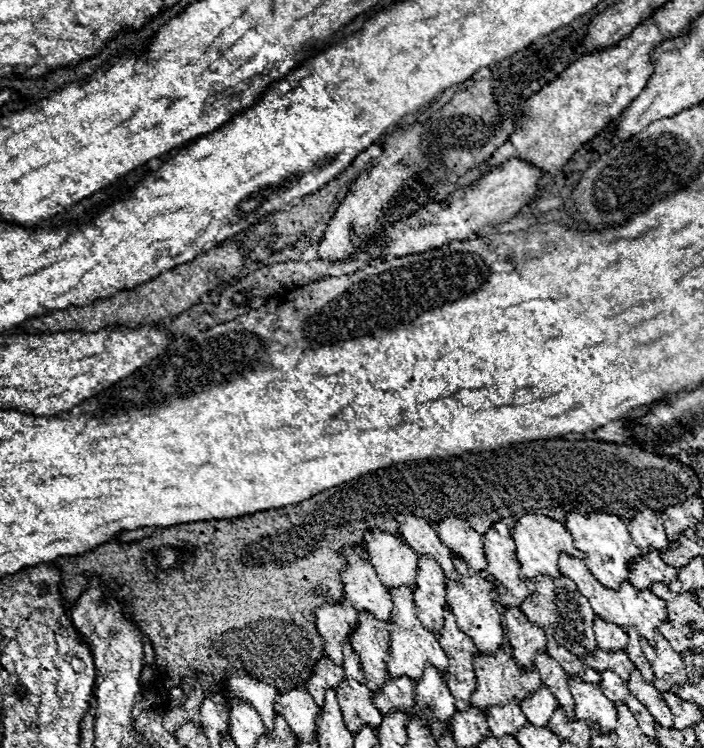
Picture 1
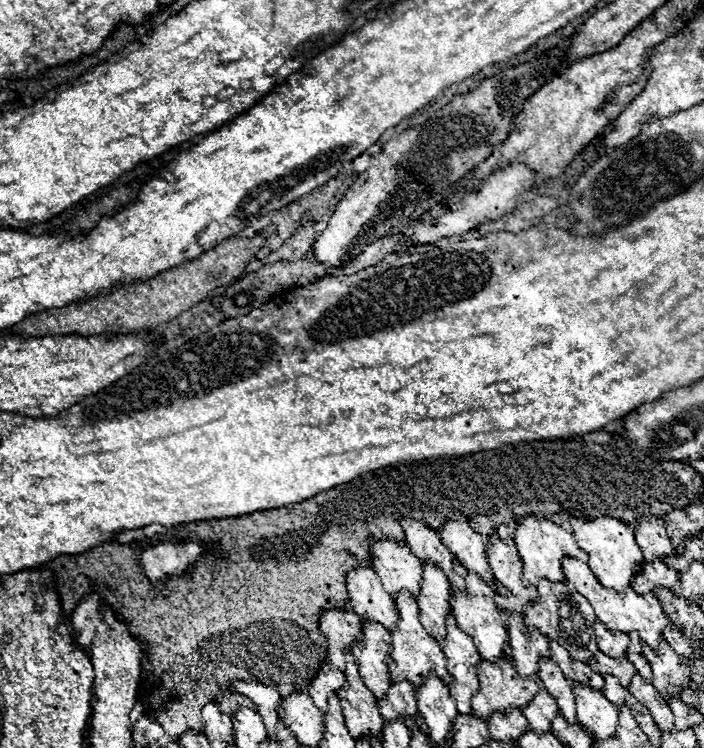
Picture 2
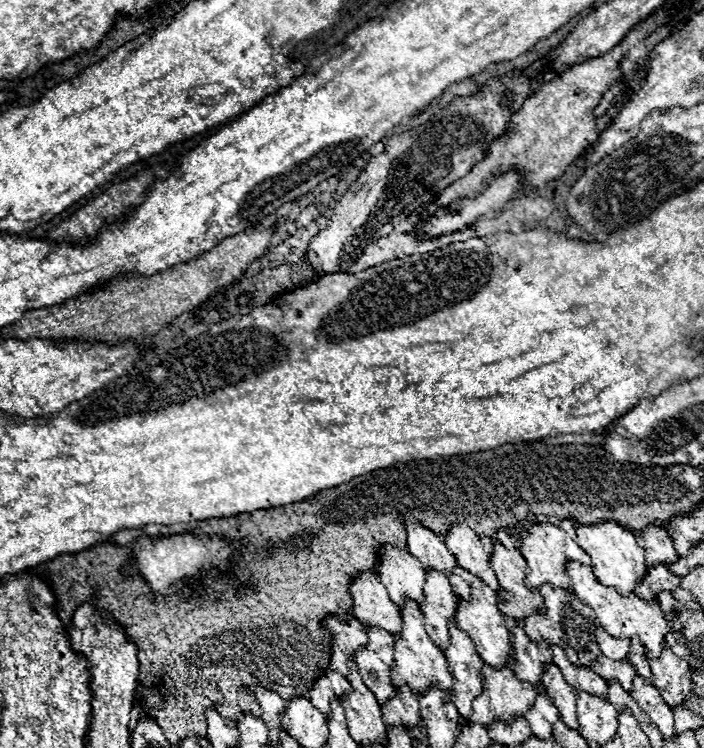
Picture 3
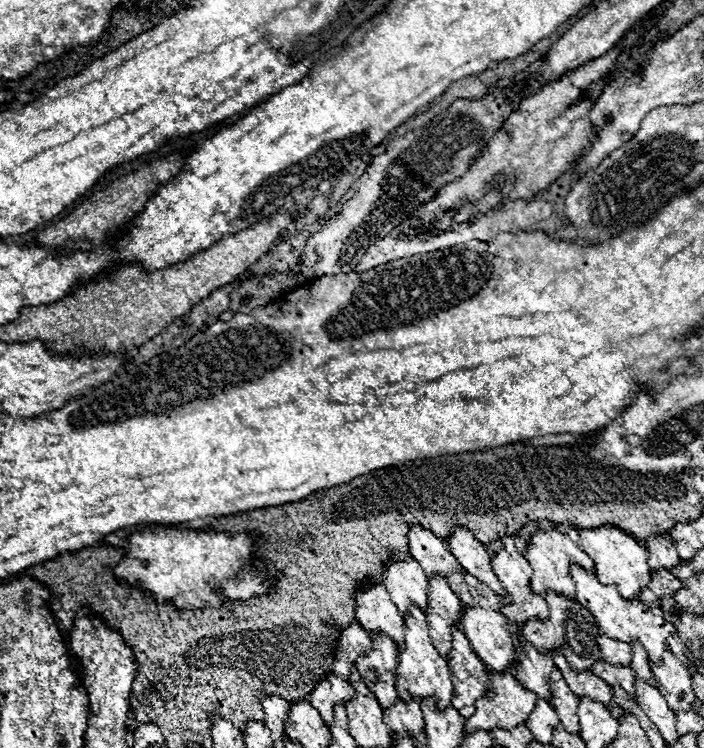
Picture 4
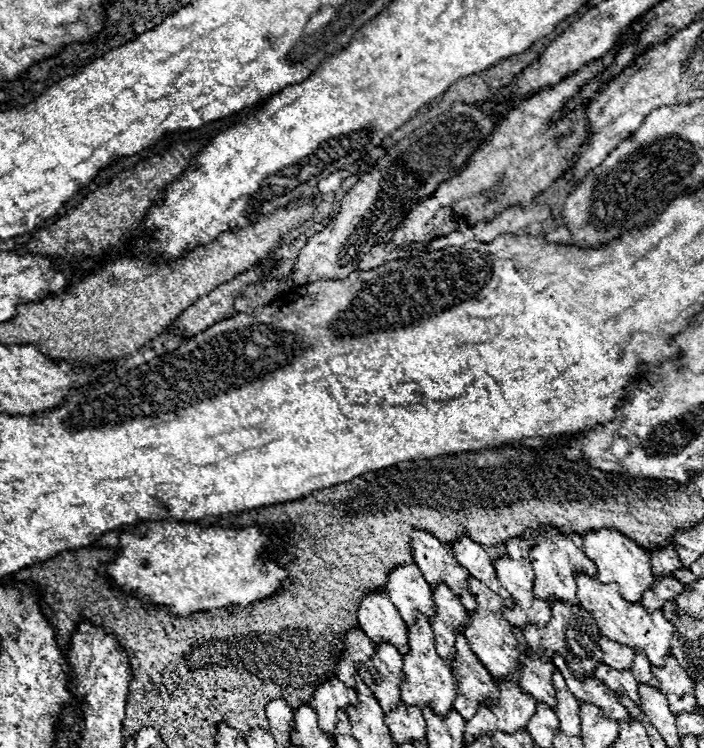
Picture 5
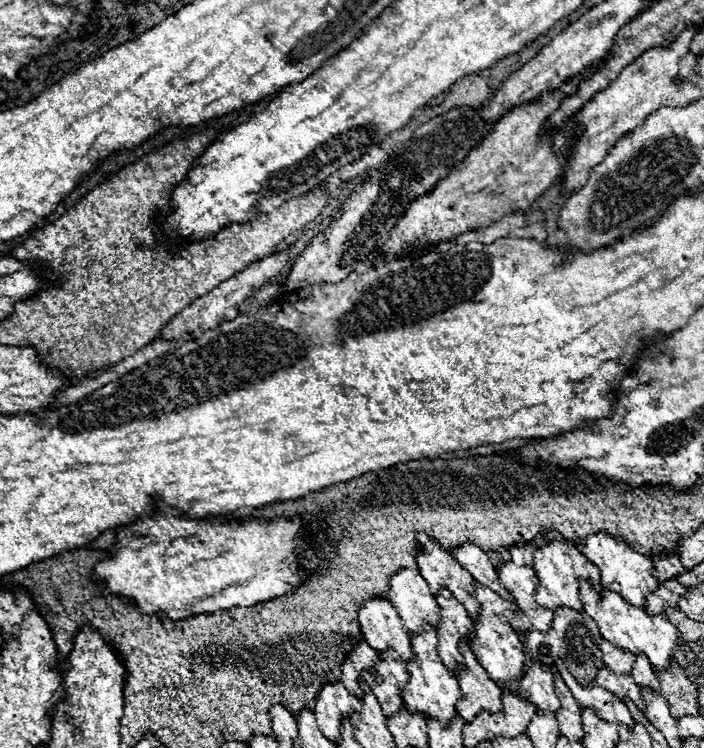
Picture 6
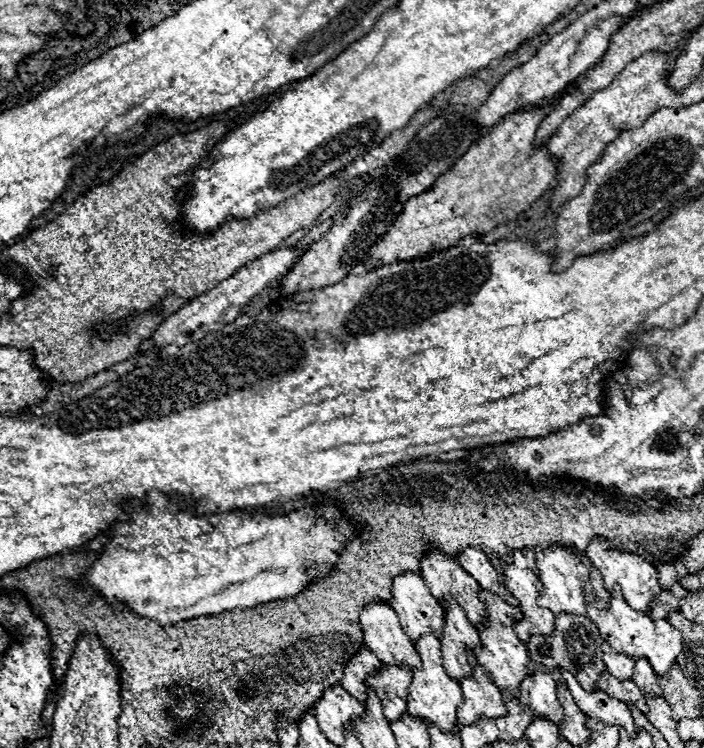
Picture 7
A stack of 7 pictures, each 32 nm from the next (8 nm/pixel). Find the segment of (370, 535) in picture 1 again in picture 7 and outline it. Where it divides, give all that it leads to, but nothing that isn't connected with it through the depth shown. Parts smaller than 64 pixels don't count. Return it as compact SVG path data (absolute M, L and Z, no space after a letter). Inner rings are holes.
M404 574L392 582L392 608L398 614L402 630L416 644L424 634L434 634L442 640L444 610L430 596L424 580L416 574Z

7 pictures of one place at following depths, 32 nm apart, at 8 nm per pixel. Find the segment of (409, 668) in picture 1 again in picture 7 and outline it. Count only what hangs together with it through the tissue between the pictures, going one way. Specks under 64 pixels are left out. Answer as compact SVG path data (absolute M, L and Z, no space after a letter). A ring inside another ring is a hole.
M430 634L422 636L422 640L416 644L416 652L424 668L414 670L414 680L408 688L408 714L424 720L426 724L436 724L438 728L442 728L442 732L450 732L458 724L458 706L464 700L462 690L458 682L454 682L444 670L442 650L440 650L440 642L436 636L430 636Z

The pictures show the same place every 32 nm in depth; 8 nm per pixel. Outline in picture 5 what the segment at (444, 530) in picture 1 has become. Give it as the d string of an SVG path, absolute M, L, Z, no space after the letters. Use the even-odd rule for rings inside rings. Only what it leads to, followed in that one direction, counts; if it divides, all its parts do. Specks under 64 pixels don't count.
M462 536L456 544L452 544L452 554L470 572L470 576L474 576L482 584L486 584L490 590L494 590L504 600L510 600L510 592L500 586L492 560L486 554L486 550L482 550L482 546L478 546L470 538Z

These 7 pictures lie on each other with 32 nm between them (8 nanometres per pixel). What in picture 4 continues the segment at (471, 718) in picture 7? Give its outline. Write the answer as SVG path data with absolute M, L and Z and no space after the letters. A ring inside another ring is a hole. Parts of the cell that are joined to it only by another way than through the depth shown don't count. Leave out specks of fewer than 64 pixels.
M454 628L452 636L454 636L454 644L448 658L450 670L454 672L454 690L456 690L452 706L464 718L470 718L474 714L476 700L490 692L492 682L488 680L486 666L470 648L470 642L464 636L464 632Z

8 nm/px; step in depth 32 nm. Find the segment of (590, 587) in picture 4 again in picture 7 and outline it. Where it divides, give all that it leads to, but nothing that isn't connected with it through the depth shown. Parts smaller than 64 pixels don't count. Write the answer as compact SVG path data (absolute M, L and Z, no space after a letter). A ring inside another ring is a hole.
M612 594L610 604L604 610L598 610L592 602L592 596L588 596L586 610L588 610L588 618L596 624L602 640L606 640L618 654L626 654L632 660L646 658L654 674L658 676L668 676L668 672L676 664L678 654L682 654L682 634L678 630L674 630L668 622L654 622L644 612L632 610L628 602L618 594Z

